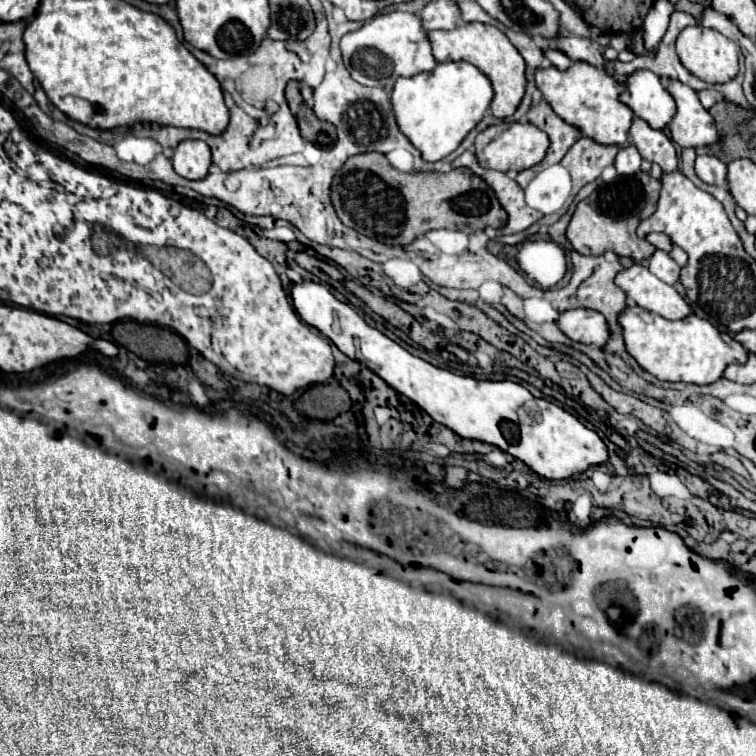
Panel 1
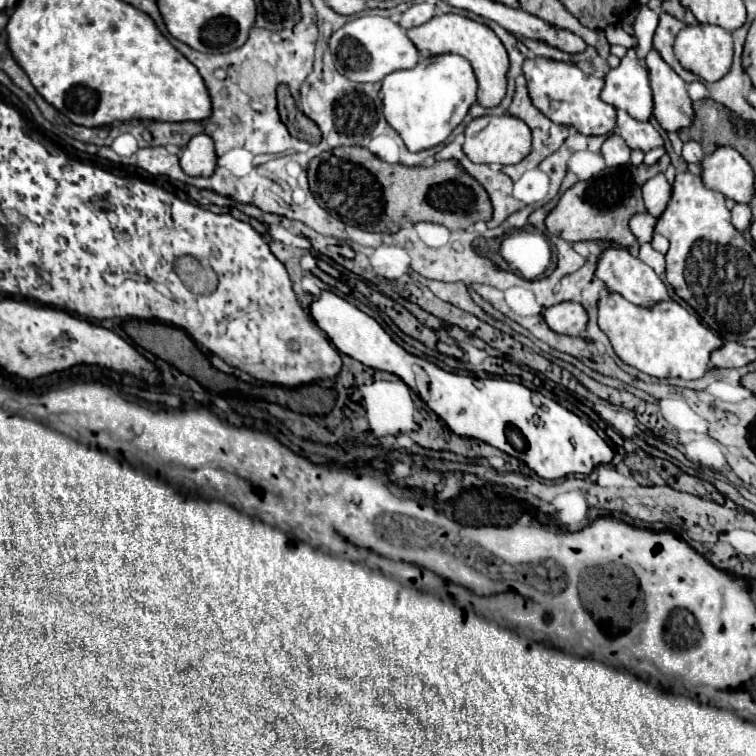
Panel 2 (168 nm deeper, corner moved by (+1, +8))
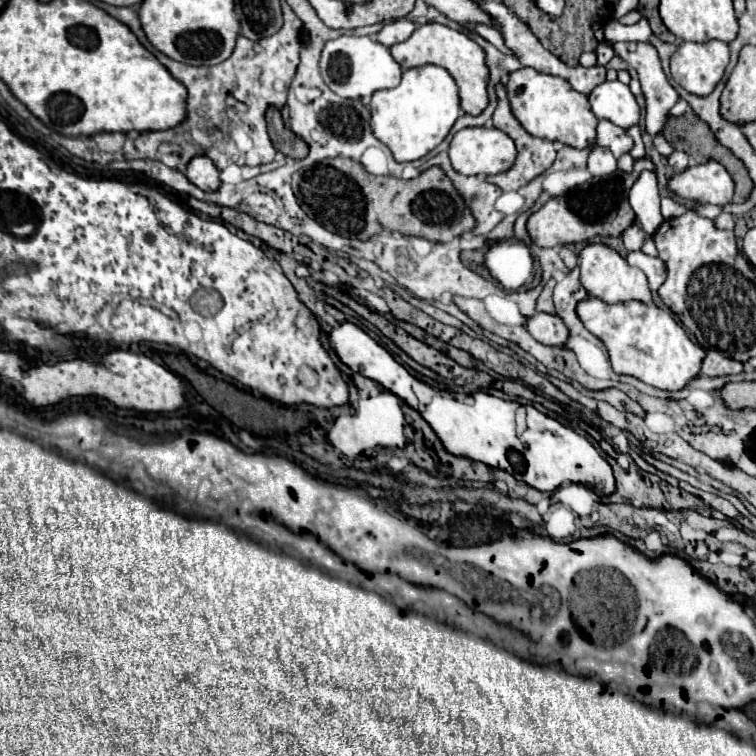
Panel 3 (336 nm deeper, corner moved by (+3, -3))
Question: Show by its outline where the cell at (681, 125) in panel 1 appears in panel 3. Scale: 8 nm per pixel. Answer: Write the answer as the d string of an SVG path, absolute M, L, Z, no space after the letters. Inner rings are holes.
M616 43L614 45L614 51L630 67L634 67L638 71L638 79L640 79L642 93L644 93L645 99L645 131L648 131L648 135L652 135L652 137L656 133L662 133L662 127L666 125L666 119L668 119L668 109L674 107L674 103L678 101L678 93L668 83L668 79L666 79L666 75L662 71L662 65L660 65L660 59L658 59L656 49L650 43Z

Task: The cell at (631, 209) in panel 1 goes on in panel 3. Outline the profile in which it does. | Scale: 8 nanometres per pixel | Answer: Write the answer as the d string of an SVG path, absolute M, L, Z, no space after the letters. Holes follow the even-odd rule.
M638 159L630 173L616 171L604 179L594 179L586 183L584 191L574 191L574 193L550 199L536 213L528 217L526 229L532 243L536 247L556 247L556 245L588 241L596 235L620 235L624 229L632 225L636 217L628 203L628 191L634 185L634 179L638 179L640 171L644 169L654 169L650 159Z

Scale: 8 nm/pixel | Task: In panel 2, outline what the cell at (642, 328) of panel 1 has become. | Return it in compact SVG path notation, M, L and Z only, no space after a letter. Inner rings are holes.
M610 292L608 296L600 298L598 324L600 330L604 330L604 334L610 338L622 362L656 378L702 378L712 368L710 354L724 346L724 340L718 334L714 334L674 300L646 310L628 302L624 296Z

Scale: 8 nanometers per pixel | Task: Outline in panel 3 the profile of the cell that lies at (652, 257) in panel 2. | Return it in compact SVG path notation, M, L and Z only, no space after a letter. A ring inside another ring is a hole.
M632 251L626 255L626 261L646 273L648 287L652 289L652 293L666 281L666 263L662 259L644 255L642 251Z

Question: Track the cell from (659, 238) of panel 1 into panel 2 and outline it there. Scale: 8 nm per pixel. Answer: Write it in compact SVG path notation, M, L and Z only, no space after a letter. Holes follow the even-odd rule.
M636 214L630 220L630 230L638 238L638 242L652 242L656 218L650 214Z

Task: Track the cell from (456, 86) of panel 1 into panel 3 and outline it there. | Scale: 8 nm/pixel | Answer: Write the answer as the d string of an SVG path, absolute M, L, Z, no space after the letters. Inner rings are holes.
M424 65L406 69L398 87L376 91L372 95L370 113L372 135L392 151L394 159L398 163L416 161L440 145L452 129L454 121L460 117L462 109L458 99L458 85L442 67Z

